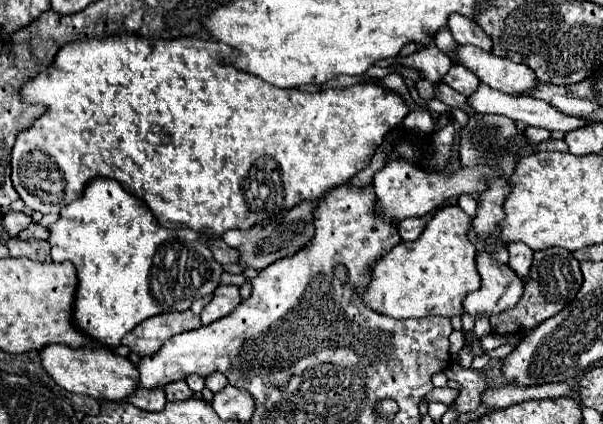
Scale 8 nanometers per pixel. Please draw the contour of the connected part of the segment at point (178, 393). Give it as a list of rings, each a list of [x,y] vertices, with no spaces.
[[[179,380],[179,382],[171,382],[167,384],[165,388],[165,394],[167,394],[167,400],[169,402],[179,402],[179,400],[187,400],[193,396],[193,392],[189,390],[189,386],[185,384],[185,380]]]

